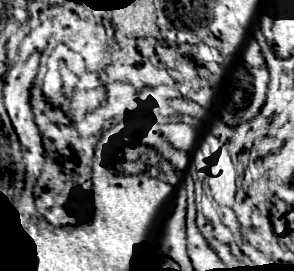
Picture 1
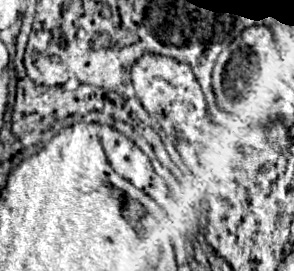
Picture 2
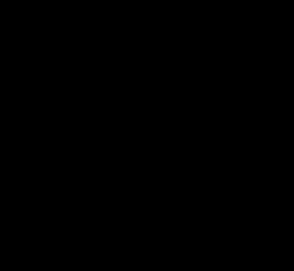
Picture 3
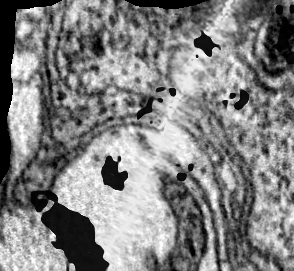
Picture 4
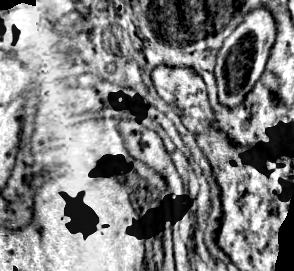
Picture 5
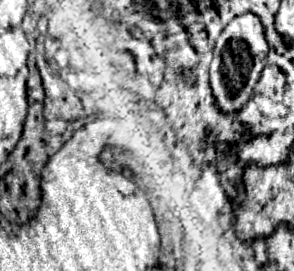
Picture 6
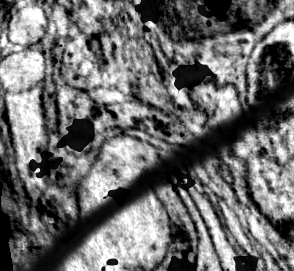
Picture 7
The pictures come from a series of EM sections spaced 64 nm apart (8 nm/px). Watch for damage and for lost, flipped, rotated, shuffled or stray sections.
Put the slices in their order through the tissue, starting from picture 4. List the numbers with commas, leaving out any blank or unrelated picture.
4, 2, 5, 7, 6, 1

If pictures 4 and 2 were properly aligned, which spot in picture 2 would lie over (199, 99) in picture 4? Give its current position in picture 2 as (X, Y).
(157, 116)

